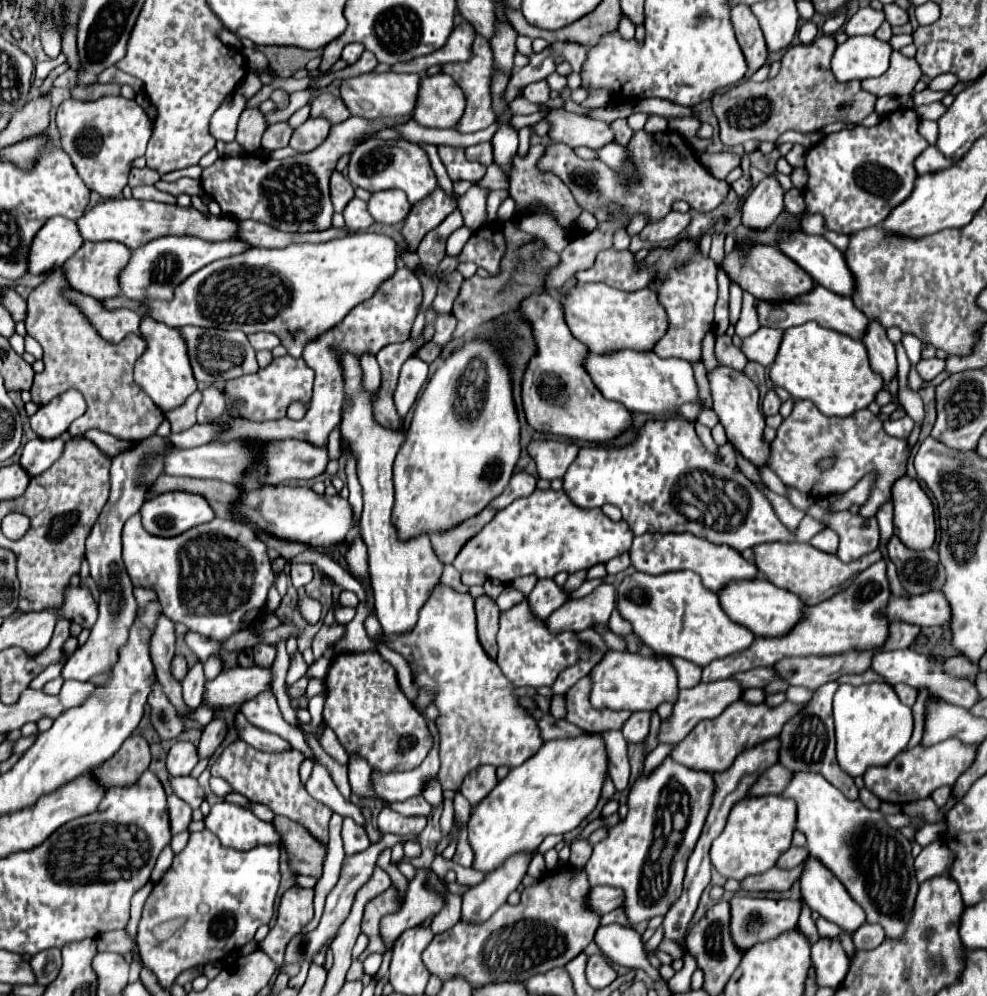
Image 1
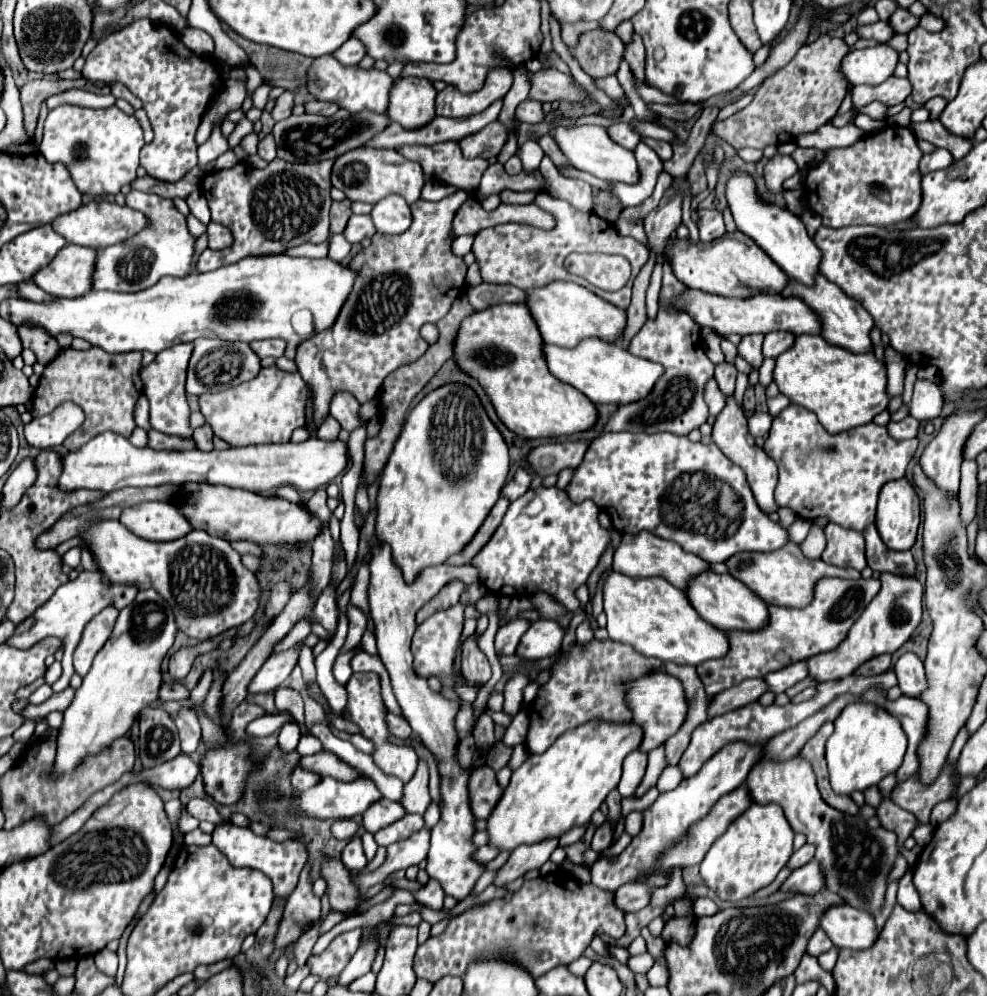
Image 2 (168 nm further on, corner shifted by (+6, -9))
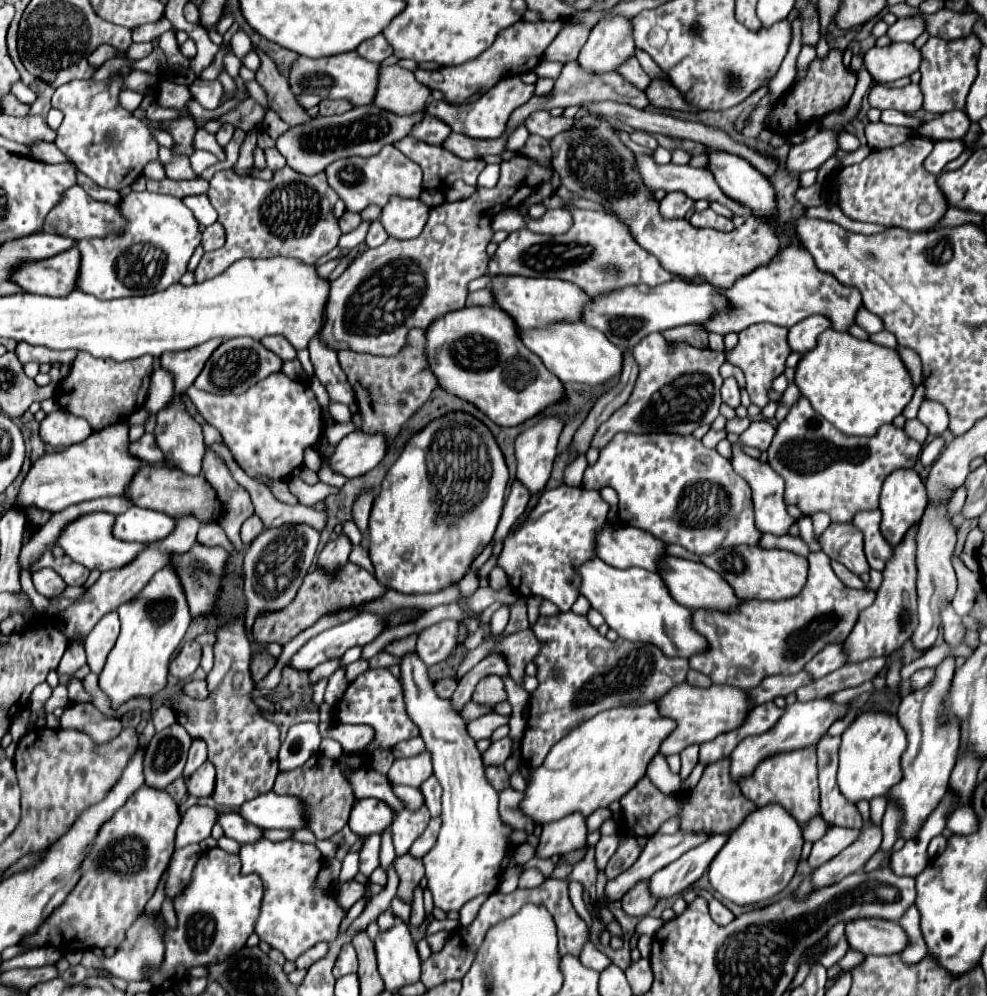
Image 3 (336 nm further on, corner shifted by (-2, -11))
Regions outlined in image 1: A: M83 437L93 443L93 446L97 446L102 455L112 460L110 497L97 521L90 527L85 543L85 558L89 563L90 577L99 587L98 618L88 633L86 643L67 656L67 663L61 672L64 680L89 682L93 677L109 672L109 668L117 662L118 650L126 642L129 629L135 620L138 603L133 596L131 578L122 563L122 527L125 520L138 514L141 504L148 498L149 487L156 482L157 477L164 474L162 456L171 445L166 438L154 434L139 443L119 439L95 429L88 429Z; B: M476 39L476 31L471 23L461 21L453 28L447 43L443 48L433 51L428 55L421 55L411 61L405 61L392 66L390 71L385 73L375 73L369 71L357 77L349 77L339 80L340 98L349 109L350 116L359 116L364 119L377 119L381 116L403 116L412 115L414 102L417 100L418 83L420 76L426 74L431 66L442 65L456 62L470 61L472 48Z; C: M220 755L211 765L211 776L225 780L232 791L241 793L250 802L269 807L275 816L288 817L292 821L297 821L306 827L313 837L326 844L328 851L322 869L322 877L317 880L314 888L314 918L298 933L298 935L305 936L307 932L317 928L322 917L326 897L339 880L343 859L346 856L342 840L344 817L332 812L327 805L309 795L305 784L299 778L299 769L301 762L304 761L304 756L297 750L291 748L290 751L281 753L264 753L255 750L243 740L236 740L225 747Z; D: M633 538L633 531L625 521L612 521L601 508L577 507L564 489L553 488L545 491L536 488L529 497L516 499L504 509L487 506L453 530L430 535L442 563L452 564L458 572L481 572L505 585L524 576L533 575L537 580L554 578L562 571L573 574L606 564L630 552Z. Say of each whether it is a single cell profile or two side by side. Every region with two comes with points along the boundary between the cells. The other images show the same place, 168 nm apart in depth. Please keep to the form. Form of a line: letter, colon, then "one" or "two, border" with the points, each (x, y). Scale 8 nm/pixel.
A: two, border (138, 444), (124, 453), (111, 459)
B: two, border (391, 70), (396, 72), (415, 72), (420, 75)
C: two, border (332, 812), (329, 816), (326, 844)
D: two, border (497, 509), (492, 518), (466, 541), (452, 560), (452, 563)

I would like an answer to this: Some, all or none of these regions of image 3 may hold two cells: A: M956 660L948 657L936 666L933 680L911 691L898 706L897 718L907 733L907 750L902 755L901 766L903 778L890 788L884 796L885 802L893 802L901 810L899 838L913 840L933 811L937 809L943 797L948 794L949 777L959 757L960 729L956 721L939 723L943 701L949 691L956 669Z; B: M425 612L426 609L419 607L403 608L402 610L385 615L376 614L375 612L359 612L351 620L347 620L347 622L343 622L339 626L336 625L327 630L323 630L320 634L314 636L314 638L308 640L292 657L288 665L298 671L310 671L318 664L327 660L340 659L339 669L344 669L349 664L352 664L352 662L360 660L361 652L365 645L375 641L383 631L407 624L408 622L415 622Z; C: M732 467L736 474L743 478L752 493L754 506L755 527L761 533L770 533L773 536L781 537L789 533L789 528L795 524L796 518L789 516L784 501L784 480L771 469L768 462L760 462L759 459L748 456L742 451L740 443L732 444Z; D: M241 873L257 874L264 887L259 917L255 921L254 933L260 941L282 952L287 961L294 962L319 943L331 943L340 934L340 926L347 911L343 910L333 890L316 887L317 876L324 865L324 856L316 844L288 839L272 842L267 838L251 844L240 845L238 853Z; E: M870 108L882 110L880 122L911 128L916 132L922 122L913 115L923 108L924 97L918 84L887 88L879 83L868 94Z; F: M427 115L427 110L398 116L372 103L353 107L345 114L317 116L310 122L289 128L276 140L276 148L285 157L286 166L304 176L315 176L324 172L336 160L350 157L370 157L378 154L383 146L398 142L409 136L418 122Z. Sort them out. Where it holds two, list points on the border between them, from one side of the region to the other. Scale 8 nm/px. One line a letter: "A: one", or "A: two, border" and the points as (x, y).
A: one
B: two, border (363, 647), (361, 645), (354, 645), (347, 649), (340, 658)
C: one
D: one
E: two, border (882, 111), (891, 108), (912, 115)
F: one

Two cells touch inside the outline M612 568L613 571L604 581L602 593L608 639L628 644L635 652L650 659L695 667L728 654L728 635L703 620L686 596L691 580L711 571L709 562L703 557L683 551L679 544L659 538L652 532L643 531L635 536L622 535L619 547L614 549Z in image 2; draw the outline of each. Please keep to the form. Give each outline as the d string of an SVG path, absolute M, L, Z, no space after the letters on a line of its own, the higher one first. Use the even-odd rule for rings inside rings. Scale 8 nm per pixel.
M643 531L635 536L622 535L619 547L614 549L612 562L614 572L626 574L631 578L647 579L648 577L663 577L679 591L686 592L691 580L711 571L709 562L703 557L683 551L683 547L670 540L655 536L652 532Z
M612 571L604 581L602 593L606 617L608 639L635 649L642 656L659 661L674 662L674 664L699 666L707 660L723 658L728 654L728 635L709 624L695 611L686 592L679 591L663 577L648 577L647 579L631 578L626 574Z

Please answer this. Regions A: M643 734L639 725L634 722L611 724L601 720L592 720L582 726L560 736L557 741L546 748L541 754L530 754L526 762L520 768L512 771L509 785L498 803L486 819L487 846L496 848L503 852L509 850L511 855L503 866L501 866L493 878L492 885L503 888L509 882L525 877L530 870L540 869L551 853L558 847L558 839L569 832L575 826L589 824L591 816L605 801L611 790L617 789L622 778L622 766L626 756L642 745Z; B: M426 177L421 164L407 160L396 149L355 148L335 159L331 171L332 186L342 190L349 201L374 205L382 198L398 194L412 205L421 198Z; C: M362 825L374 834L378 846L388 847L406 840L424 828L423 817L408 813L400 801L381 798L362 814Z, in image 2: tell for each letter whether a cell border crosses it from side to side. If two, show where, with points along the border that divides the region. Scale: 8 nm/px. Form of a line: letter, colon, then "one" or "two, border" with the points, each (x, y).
A: two, border (557, 839), (548, 838), (537, 843), (523, 843), (510, 851)
B: one
C: two, border (408, 813), (401, 819), (382, 827), (374, 835)

